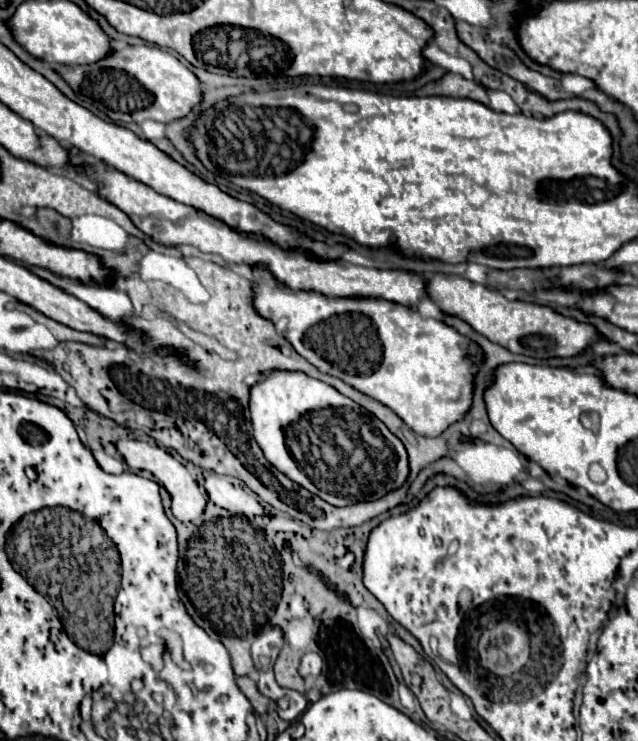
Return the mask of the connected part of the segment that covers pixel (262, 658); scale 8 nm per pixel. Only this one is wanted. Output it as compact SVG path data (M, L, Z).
M270 627L264 633L260 633L251 646L251 656L256 669L272 667L280 649L282 649L282 633L278 627Z

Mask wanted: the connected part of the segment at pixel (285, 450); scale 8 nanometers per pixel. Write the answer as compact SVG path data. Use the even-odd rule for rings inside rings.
M268 371L264 373L252 387L250 387L250 423L254 431L254 439L258 447L262 449L264 457L288 479L310 491L312 495L318 495L320 499L328 501L334 507L348 507L360 501L376 501L388 495L390 491L400 489L408 475L410 475L410 465L408 465L408 453L398 437L394 437L388 429L382 433L386 445L384 447L372 447L362 439L362 427L354 425L354 421L344 419L342 415L354 413L360 415L362 407L356 405L352 399L336 391L332 385L318 381L314 377L308 377L306 373L300 371Z

